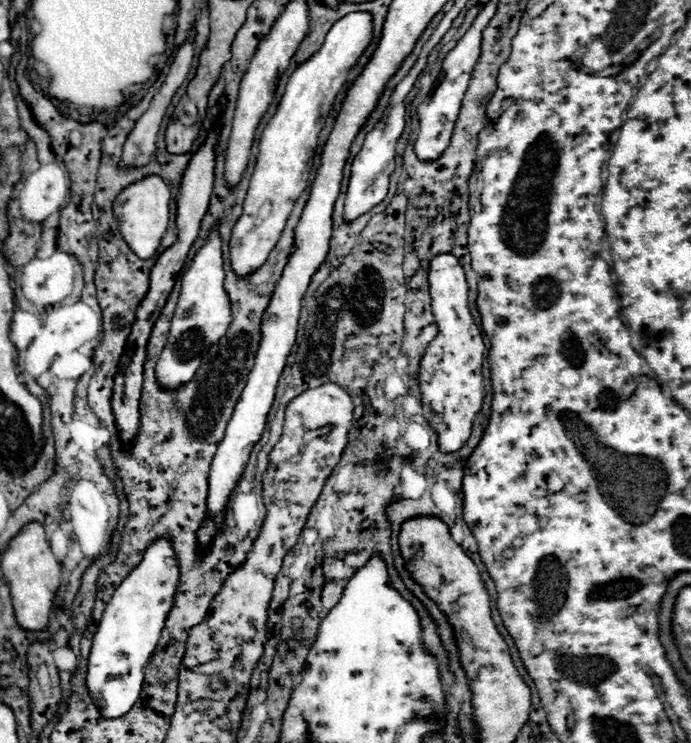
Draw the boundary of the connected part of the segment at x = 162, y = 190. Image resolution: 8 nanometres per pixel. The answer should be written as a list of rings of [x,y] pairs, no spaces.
[[[148,175],[140,181],[128,185],[114,199],[114,215],[118,219],[118,229],[124,237],[124,241],[128,243],[128,247],[140,259],[150,259],[156,253],[160,239],[168,227],[168,205],[170,205],[170,189],[168,189],[166,181],[158,175]]]

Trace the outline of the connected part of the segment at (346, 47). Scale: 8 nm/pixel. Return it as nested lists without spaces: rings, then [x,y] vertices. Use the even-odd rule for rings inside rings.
[[[350,13],[334,23],[322,49],[290,75],[286,93],[282,95],[274,117],[268,121],[262,133],[256,167],[244,201],[244,211],[232,229],[230,267],[236,275],[252,275],[252,271],[258,271],[280,239],[296,199],[308,185],[308,173],[312,169],[318,135],[328,111],[332,109],[334,97],[344,87],[348,71],[356,65],[358,57],[368,47],[370,37],[372,17],[368,13]]]

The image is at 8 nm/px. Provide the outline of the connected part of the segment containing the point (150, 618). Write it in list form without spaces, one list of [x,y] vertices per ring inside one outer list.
[[[168,539],[154,541],[146,549],[142,563],[116,587],[98,623],[90,651],[86,687],[104,719],[118,719],[120,715],[126,715],[128,707],[138,701],[144,683],[144,669],[154,653],[166,615],[174,603],[178,567],[166,563],[166,557],[170,555],[174,555],[174,551]]]

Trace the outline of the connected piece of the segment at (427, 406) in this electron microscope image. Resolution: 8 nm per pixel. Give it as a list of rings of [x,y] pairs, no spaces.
[[[436,255],[430,261],[430,295],[438,335],[420,359],[418,383],[422,393],[422,415],[436,431],[440,451],[454,453],[468,441],[472,421],[484,399],[484,341],[470,315],[466,277],[454,255]]]

